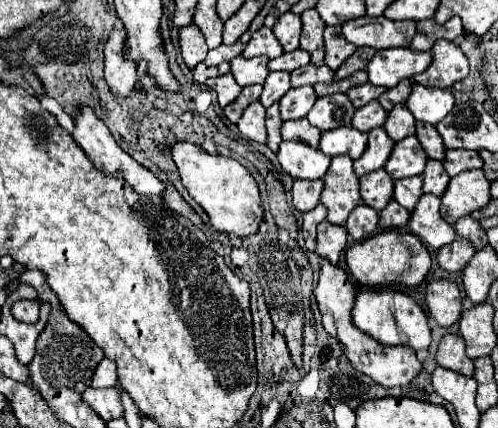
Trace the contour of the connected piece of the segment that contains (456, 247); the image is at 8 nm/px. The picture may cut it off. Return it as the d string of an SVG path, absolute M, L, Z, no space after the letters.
M458 237L450 245L438 249L436 259L438 259L438 265L446 271L462 271L466 267L466 263L470 261L470 257L474 255L474 251L476 249L472 247L472 243L468 239Z

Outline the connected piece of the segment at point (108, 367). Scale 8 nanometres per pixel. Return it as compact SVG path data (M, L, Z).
M102 359L100 365L96 367L94 375L92 375L90 387L94 387L94 389L100 389L100 387L114 387L116 381L118 381L118 379L116 379L116 367L114 367L114 361Z

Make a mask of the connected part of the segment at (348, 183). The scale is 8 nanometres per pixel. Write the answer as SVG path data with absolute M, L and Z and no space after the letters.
M334 157L332 165L324 175L324 191L320 203L328 209L328 221L336 225L344 225L348 215L356 205L360 205L358 177L352 171L350 157Z

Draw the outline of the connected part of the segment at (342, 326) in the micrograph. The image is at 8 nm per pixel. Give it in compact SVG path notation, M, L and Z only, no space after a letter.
M324 261L322 269L320 269L320 279L316 285L316 301L318 301L318 309L322 315L322 325L324 329L338 339L338 343L344 349L344 355L350 359L352 367L358 369L360 373L368 375L370 379L374 379L378 385L382 387L398 387L398 385L408 385L422 369L422 363L416 359L416 353L412 347L406 345L396 345L396 347L386 347L380 345L376 339L368 337L366 333L362 333L360 329L354 327L350 311L354 305L354 287L348 279L348 275L340 269L330 265L328 261Z

